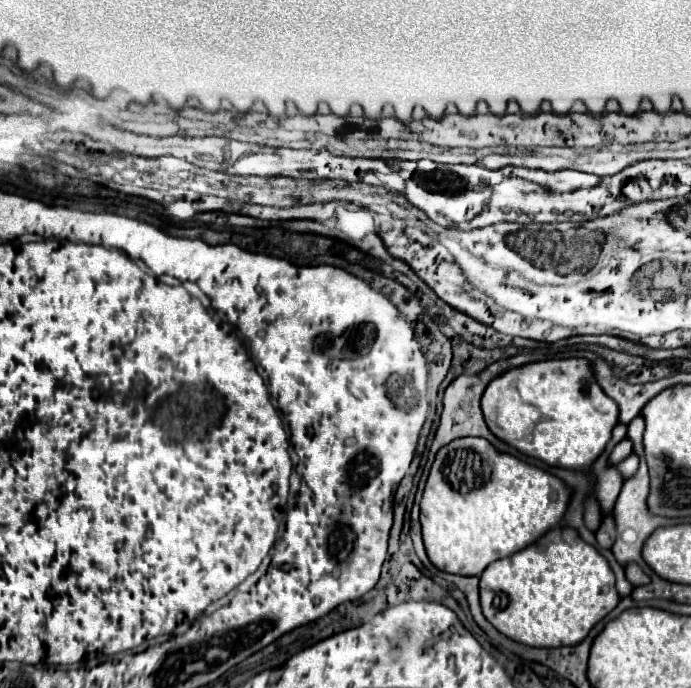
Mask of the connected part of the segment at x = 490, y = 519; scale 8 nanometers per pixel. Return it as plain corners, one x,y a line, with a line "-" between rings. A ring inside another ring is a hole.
456,438
442,446
430,468
430,476
424,486
420,502
420,524
422,540
430,562
444,572
460,576
478,576
494,560
506,558
546,530
554,528
568,506
570,490
556,476
540,470
538,466
526,464
516,456
502,454
484,438

